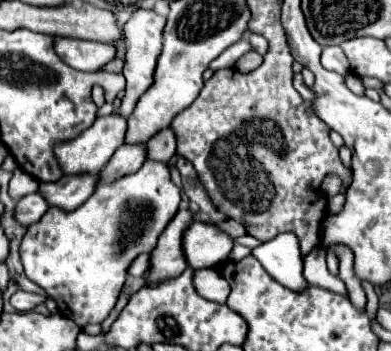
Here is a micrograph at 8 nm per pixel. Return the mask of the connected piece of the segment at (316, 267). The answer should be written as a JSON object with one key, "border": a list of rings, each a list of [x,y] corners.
{"border":[[[319,246],[317,250],[313,250],[311,254],[305,256],[305,260],[303,260],[303,264],[305,264],[305,270],[303,270],[305,280],[309,284],[317,284],[317,286],[323,286],[323,288],[327,288],[331,292],[339,292],[339,294],[347,296],[345,282],[339,276],[329,274],[327,264],[325,264],[325,254],[327,254],[327,250],[323,250]]]}

